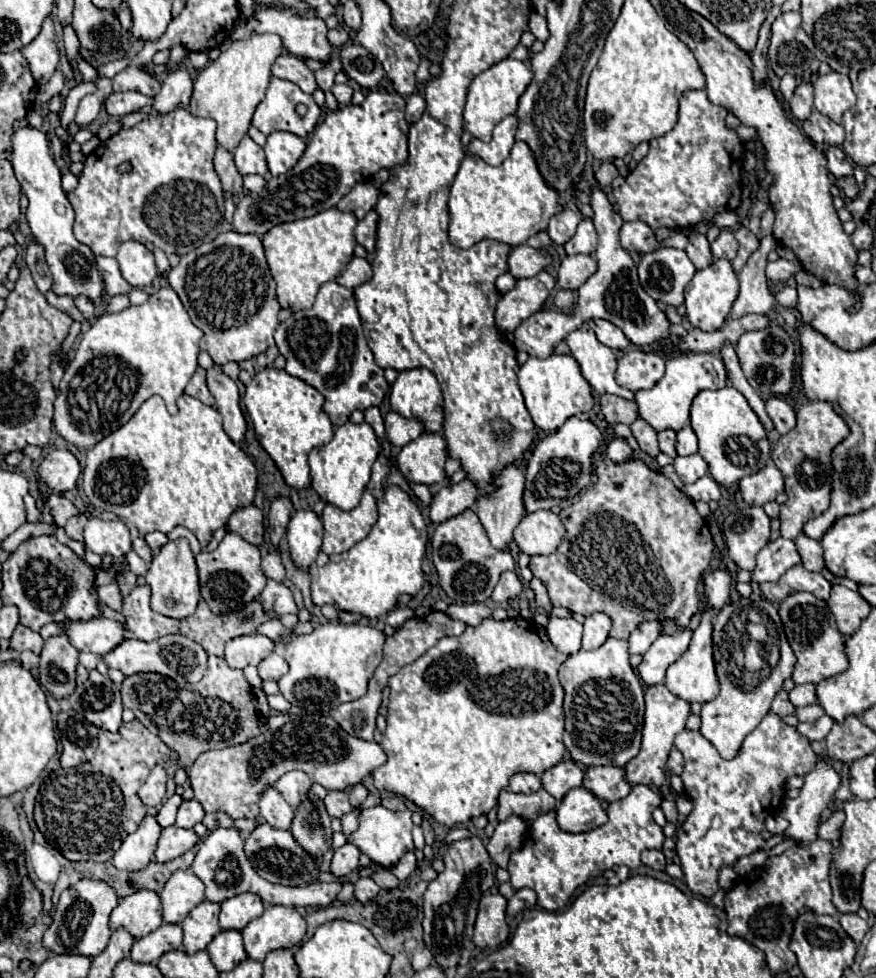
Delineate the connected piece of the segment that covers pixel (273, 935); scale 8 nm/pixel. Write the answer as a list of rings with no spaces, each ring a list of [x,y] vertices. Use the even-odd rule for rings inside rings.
[[[271,906],[259,918],[249,922],[241,934],[249,958],[263,962],[271,950],[293,950],[305,936],[303,916],[289,906]]]

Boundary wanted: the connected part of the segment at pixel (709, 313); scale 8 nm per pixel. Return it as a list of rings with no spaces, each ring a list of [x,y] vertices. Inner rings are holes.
[[[713,260],[711,266],[697,270],[693,280],[685,288],[685,308],[687,308],[687,320],[691,322],[691,326],[703,332],[719,330],[737,298],[737,286],[739,286],[739,280],[731,268],[731,262]]]

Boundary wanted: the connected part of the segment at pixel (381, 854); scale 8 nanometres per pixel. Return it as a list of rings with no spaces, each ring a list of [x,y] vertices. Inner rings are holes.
[[[375,806],[375,808],[361,810],[359,828],[349,836],[349,842],[353,842],[363,854],[367,854],[371,858],[371,862],[375,862],[383,868],[391,868],[399,862],[399,858],[405,852],[413,850],[412,830],[412,812],[409,810],[391,812],[383,806]]]

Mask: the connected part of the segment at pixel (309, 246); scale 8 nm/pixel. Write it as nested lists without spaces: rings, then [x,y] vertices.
[[[329,208],[311,218],[277,224],[261,236],[269,272],[277,284],[277,300],[281,308],[289,308],[293,312],[311,308],[319,286],[339,278],[349,258],[353,258],[355,226],[357,226],[355,214]]]

